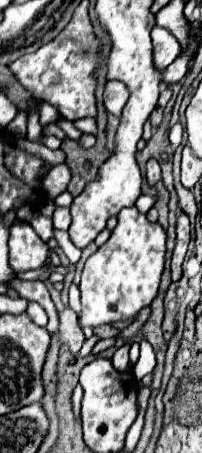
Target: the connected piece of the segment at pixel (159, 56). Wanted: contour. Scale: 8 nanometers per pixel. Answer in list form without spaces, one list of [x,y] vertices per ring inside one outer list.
[[[154,28],[152,30],[152,44],[154,44],[154,62],[156,62],[156,70],[164,70],[168,64],[172,64],[176,60],[176,56],[180,54],[180,44],[178,40],[172,36],[172,32],[168,32],[166,28]]]

